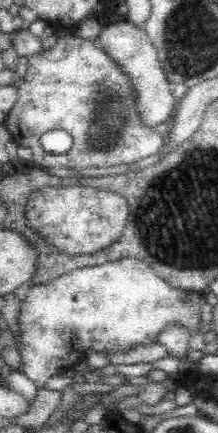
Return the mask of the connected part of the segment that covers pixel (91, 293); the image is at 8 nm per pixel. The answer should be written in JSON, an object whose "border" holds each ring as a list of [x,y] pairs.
{"border":[[[134,257],[108,261],[98,266],[76,268],[68,274],[41,285],[31,285],[26,300],[20,308],[19,353],[23,373],[35,382],[41,391],[47,380],[60,368],[74,367],[78,359],[84,359],[86,350],[96,352],[120,352],[130,350],[136,344],[156,342],[158,330],[170,324],[183,324],[192,333],[198,333],[201,304],[195,300],[183,300],[180,290],[172,287],[154,272],[143,260]]]}

